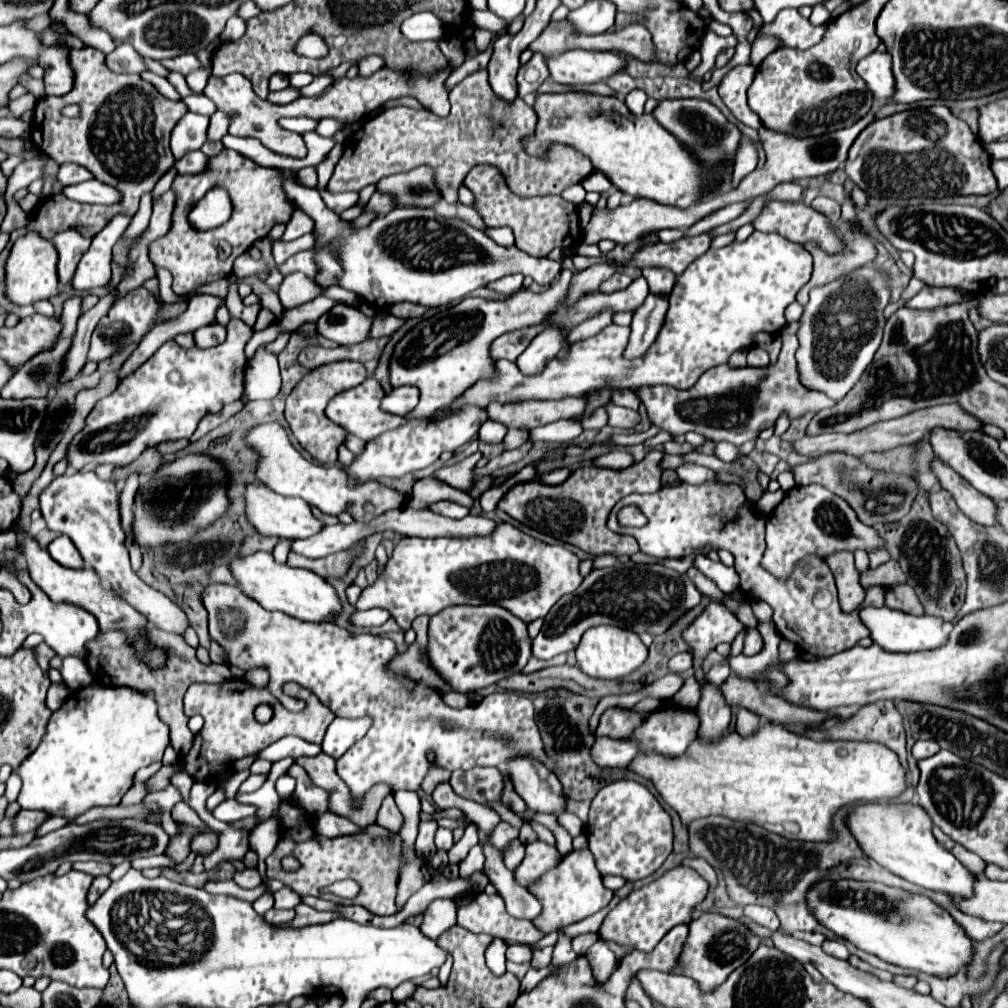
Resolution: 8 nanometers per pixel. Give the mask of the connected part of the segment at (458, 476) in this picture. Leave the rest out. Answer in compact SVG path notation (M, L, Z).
M477 451L456 467L444 467L444 469L436 471L434 477L440 479L440 481L446 481L448 485L452 485L452 487L456 487L460 491L468 491L472 475L474 475L474 463L477 463L481 457L482 453Z

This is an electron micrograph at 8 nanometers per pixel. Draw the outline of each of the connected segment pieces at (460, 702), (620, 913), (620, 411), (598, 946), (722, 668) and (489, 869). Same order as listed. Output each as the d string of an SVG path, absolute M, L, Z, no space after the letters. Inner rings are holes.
M449 692L442 696L442 700L450 707L462 709L470 704L468 697L465 694L458 692Z
M674 867L668 869L662 877L644 885L642 889L634 889L628 897L624 897L602 921L598 935L604 941L614 941L622 947L634 947L638 951L652 951L656 943L676 925L688 925L692 919L692 911L696 905L704 901L708 893L708 881L700 877L690 867Z
M606 403L604 405L606 413L608 413L608 425L610 427L618 427L618 429L634 429L634 425L638 425L640 415L632 409L626 407L618 407L614 403Z
M598 939L588 951L586 951L588 963L592 963L592 975L596 975L596 983L606 983L608 975L612 975L612 967L616 967L614 953L608 949L608 945Z
M726 663L714 665L714 667L712 667L712 669L706 673L708 681L712 681L712 683L716 683L716 685L724 683L724 679L728 679L728 675L730 675L730 667L728 667Z
M488 839L486 843L482 843L482 847L486 855L486 863L482 871L488 875L490 883L504 899L508 913L518 919L534 919L540 913L540 903L534 901L534 895L530 895L524 887L520 887L514 875L504 867L504 857L500 849L488 843Z

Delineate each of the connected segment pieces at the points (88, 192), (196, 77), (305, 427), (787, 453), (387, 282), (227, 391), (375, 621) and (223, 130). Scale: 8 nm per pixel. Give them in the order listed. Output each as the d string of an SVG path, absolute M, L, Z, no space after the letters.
M98 179L64 187L62 193L80 203L100 203L100 205L120 203L120 191L116 191L114 187L108 187L106 183L100 183Z
M200 67L198 71L192 71L192 73L186 75L188 87L190 87L192 91L196 91L196 93L202 93L202 91L204 91L208 79L210 79L210 69L208 69L208 67Z
M340 361L340 363L326 363L320 365L312 371L308 371L302 381L292 389L292 393L288 395L286 401L286 421L294 433L294 437L298 439L298 443L320 463L336 463L338 461L338 449L344 445L346 441L346 431L332 423L324 411L328 401L338 395L340 391L352 389L356 385L360 385L366 379L366 369L364 365L356 363L356 361Z
M774 426L764 429L756 439L755 449L778 456L788 462L792 467L808 462L808 458L797 454L792 449L792 443L773 436Z
M398 207L372 221L372 225L340 237L336 253L344 267L340 285L354 291L376 309L400 301L430 307L448 305L490 281L514 273L532 277L534 283L548 287L562 269L560 263L548 257L532 257L516 245L502 247L462 219L448 219L434 213L434 209L418 207Z
M230 319L226 329L228 329L226 341L212 349L198 349L198 347L184 349L176 341L166 341L156 351L156 355L152 355L142 367L138 367L132 375L128 375L128 379L124 379L112 395L100 399L92 409L92 413L88 415L86 427L68 445L66 457L70 461L70 471L80 471L88 463L112 463L114 467L128 465L144 449L154 447L160 441L182 439L182 437L190 439L190 435L196 431L196 425L204 415L218 413L224 405L238 401L244 391L244 369L248 363L244 347L254 331L240 319Z
M370 609L370 611L356 611L354 615L350 615L350 623L354 627L378 627L384 621L388 621L390 613L384 609Z
M216 111L216 113L210 117L208 139L210 139L210 141L218 141L218 139L222 139L222 137L228 133L228 127L230 127L230 119L228 119L228 115L224 115L222 111Z

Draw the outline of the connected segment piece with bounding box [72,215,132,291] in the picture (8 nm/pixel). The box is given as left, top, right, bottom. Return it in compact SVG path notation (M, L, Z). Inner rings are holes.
M116 215L100 235L92 239L90 251L82 257L78 263L76 275L72 279L72 287L78 291L94 289L96 285L110 285L110 263L112 263L112 247L118 241L118 237L126 231L132 217L128 215Z

